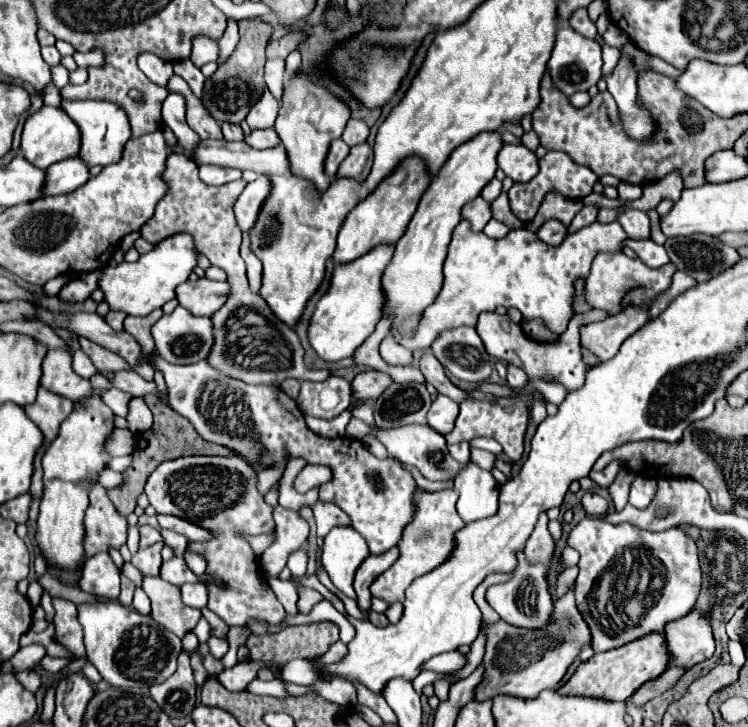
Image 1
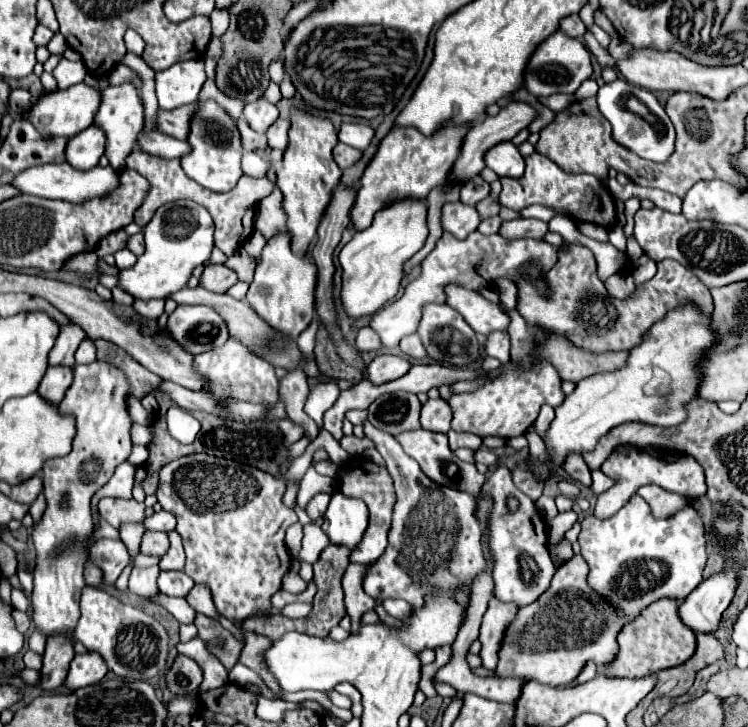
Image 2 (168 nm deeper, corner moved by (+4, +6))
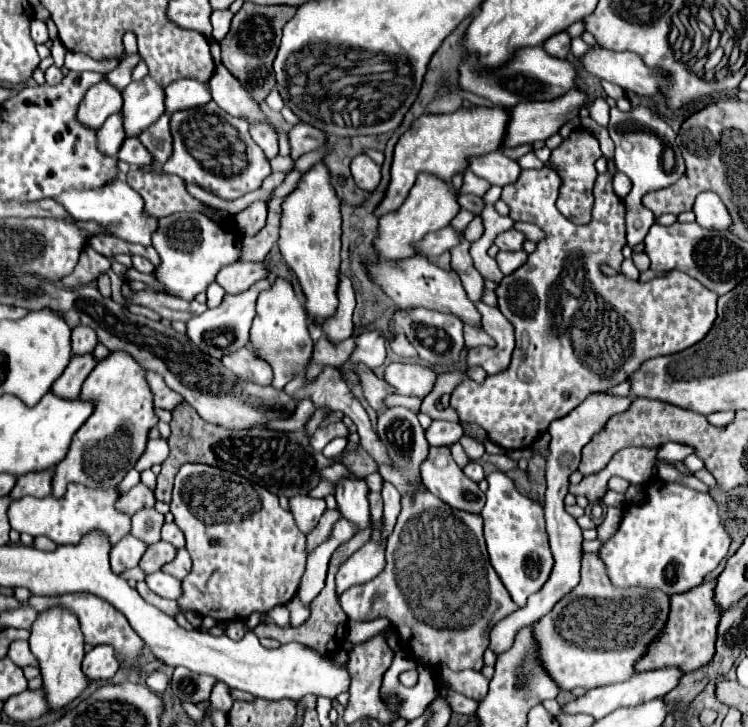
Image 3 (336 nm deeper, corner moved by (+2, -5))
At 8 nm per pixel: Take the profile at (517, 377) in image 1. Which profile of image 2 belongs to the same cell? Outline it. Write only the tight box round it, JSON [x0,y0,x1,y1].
[483,331,509,363]

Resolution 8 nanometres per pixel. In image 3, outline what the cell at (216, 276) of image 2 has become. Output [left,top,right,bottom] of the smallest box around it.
[215,262,265,294]

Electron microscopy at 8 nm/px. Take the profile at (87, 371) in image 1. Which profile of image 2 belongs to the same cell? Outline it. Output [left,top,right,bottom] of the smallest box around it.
[75,339,97,363]

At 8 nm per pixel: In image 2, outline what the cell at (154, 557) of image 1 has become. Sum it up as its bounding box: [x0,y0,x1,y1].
[129,567,159,597]

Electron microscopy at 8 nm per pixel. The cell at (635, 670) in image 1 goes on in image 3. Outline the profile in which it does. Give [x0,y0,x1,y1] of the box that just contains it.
[635,580,719,672]

